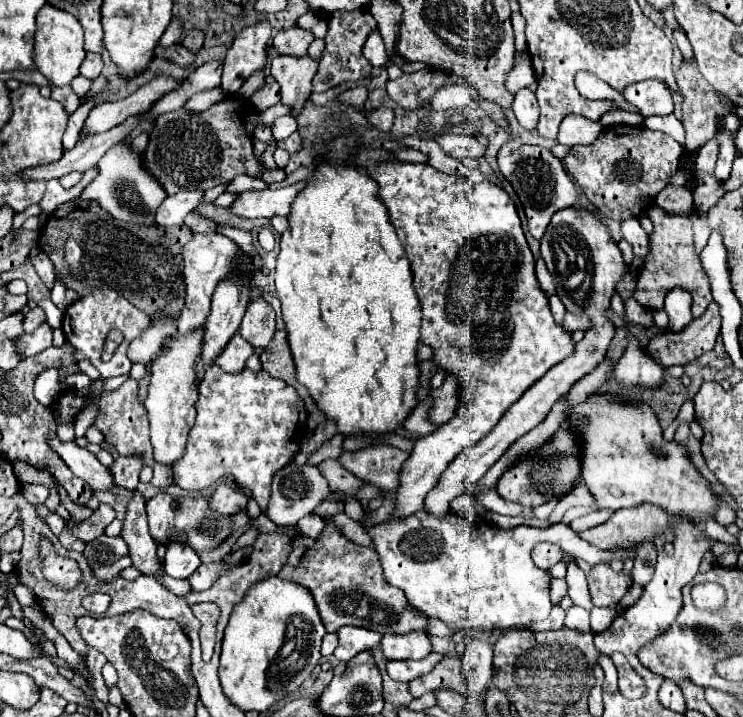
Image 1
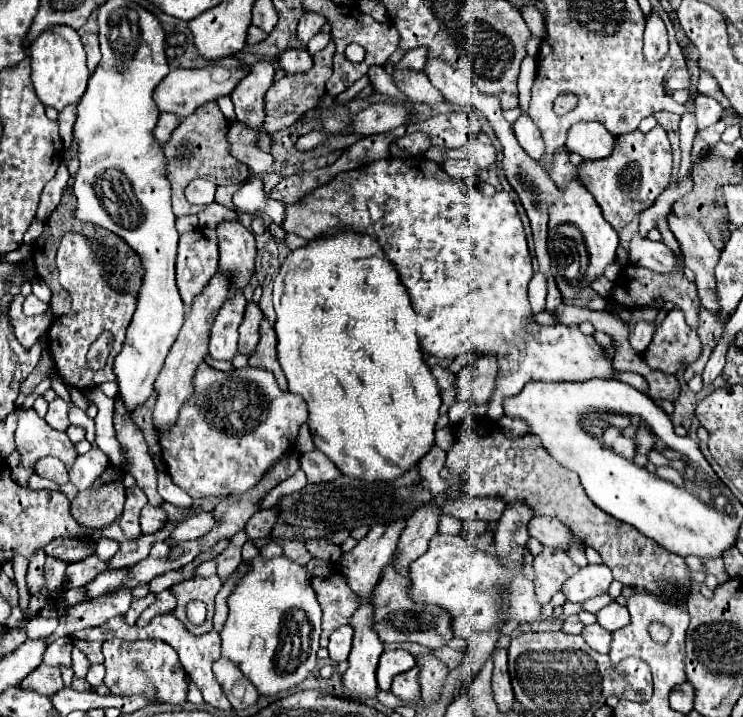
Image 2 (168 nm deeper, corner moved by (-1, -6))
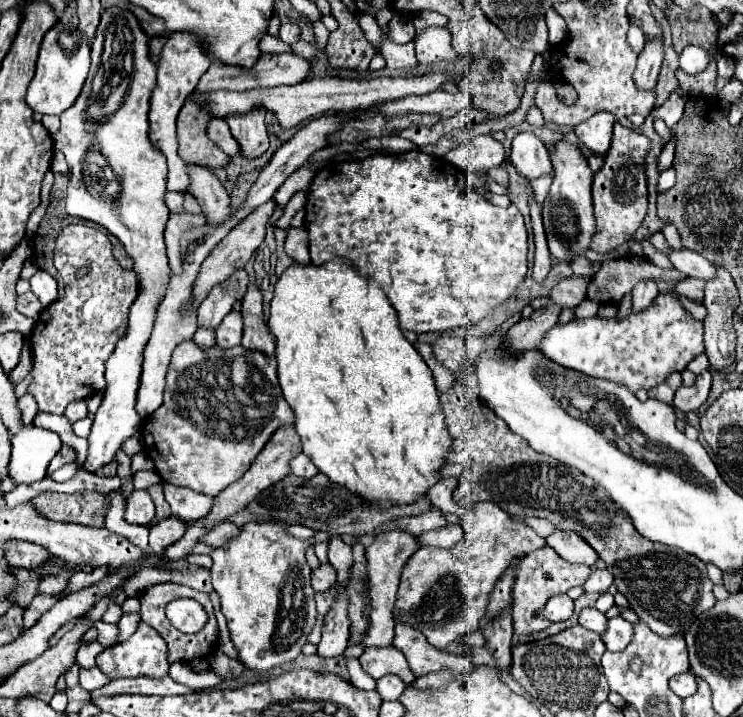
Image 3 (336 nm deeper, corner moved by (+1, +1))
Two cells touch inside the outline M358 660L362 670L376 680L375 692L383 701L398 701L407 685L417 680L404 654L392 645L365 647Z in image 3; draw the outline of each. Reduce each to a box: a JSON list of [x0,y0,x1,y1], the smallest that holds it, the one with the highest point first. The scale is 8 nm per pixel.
[[358,645,417,685],[376,675,407,701]]

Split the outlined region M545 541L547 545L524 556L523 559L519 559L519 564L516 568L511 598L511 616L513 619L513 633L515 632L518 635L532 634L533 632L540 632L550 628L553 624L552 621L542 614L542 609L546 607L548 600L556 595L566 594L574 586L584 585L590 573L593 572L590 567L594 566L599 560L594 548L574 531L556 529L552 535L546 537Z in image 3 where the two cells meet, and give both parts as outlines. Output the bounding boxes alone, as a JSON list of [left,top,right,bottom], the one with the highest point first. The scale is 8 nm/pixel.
[[545,530,599,567],[511,545,593,634]]

